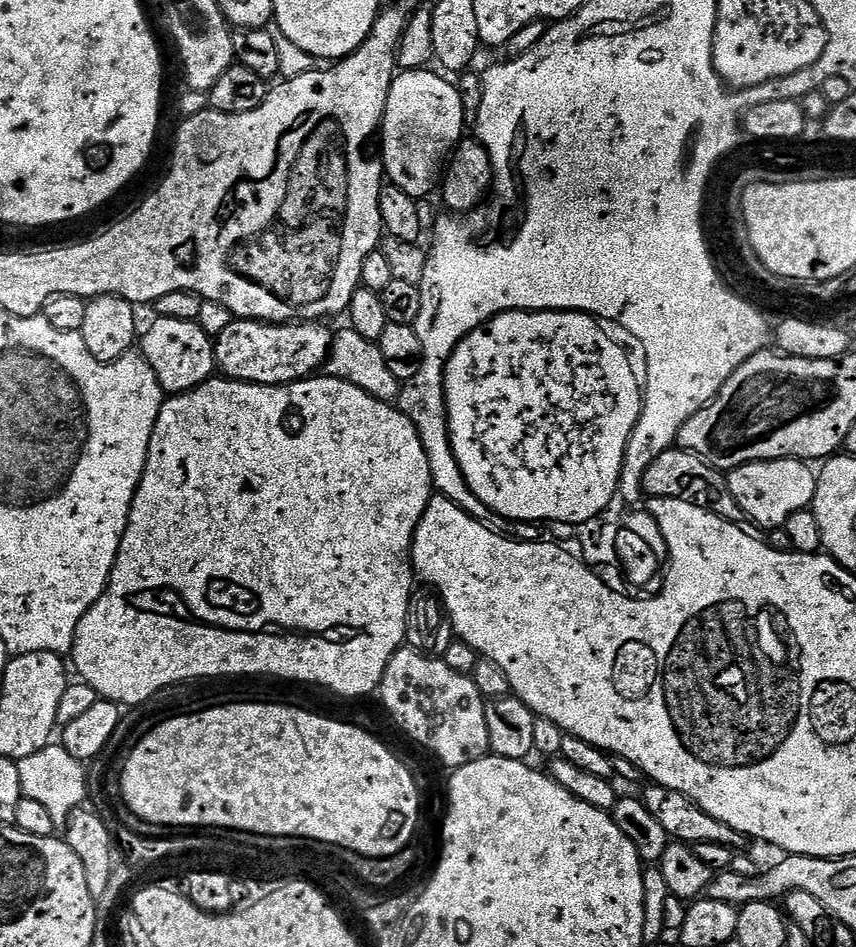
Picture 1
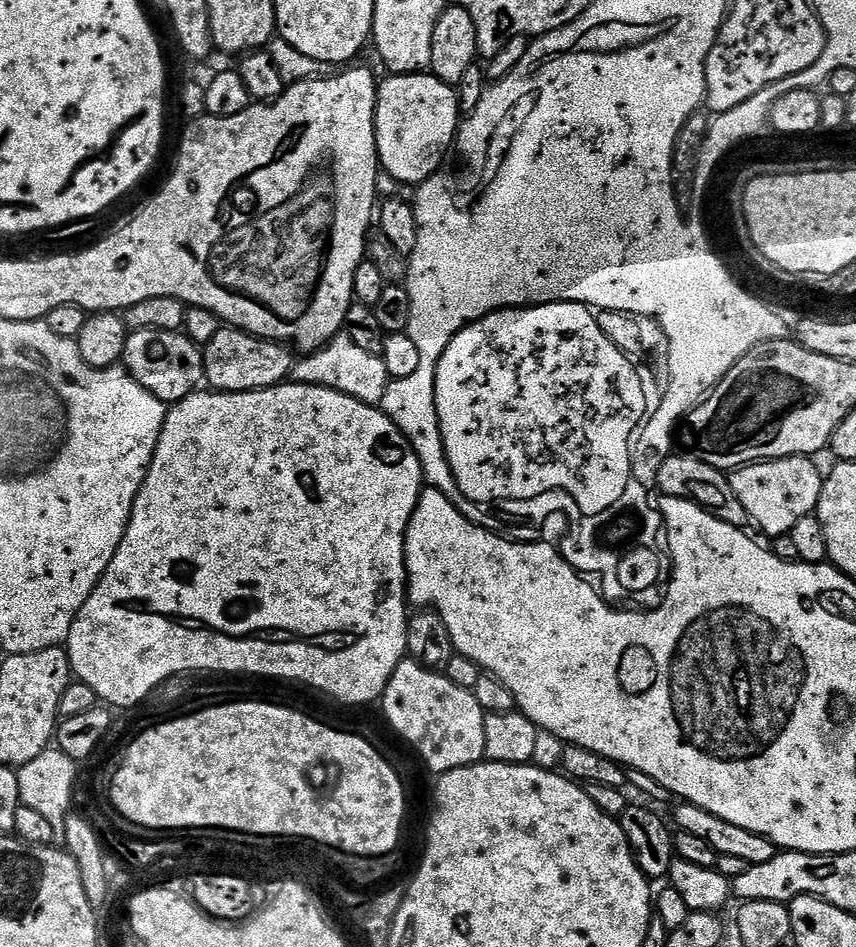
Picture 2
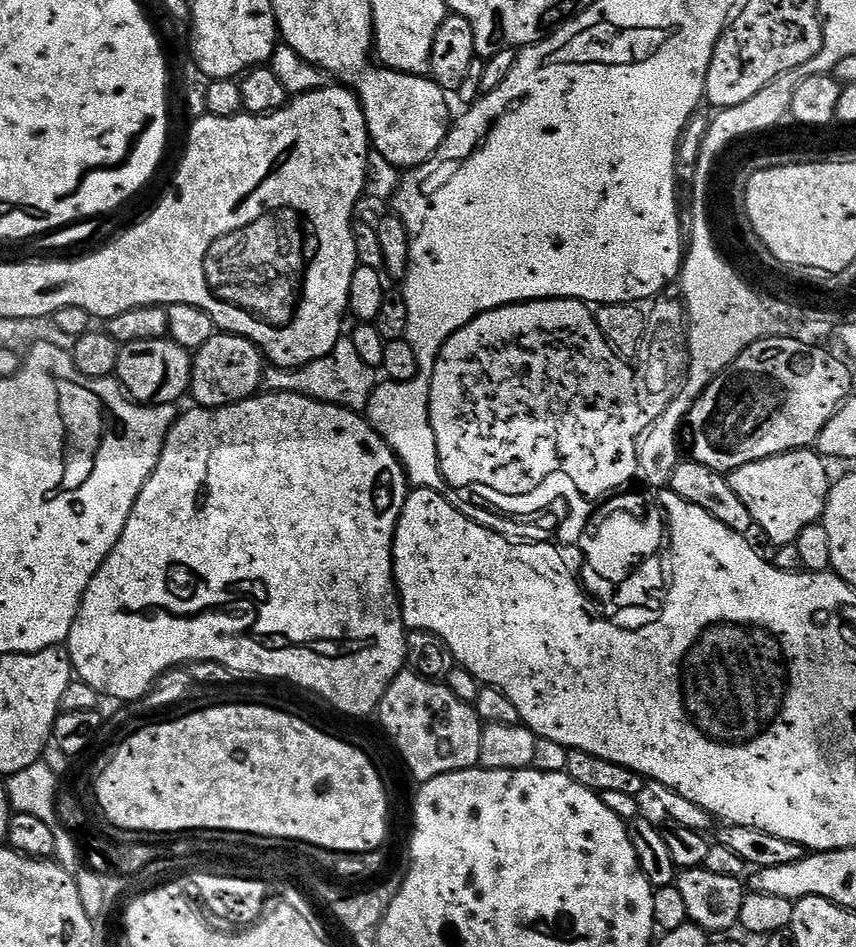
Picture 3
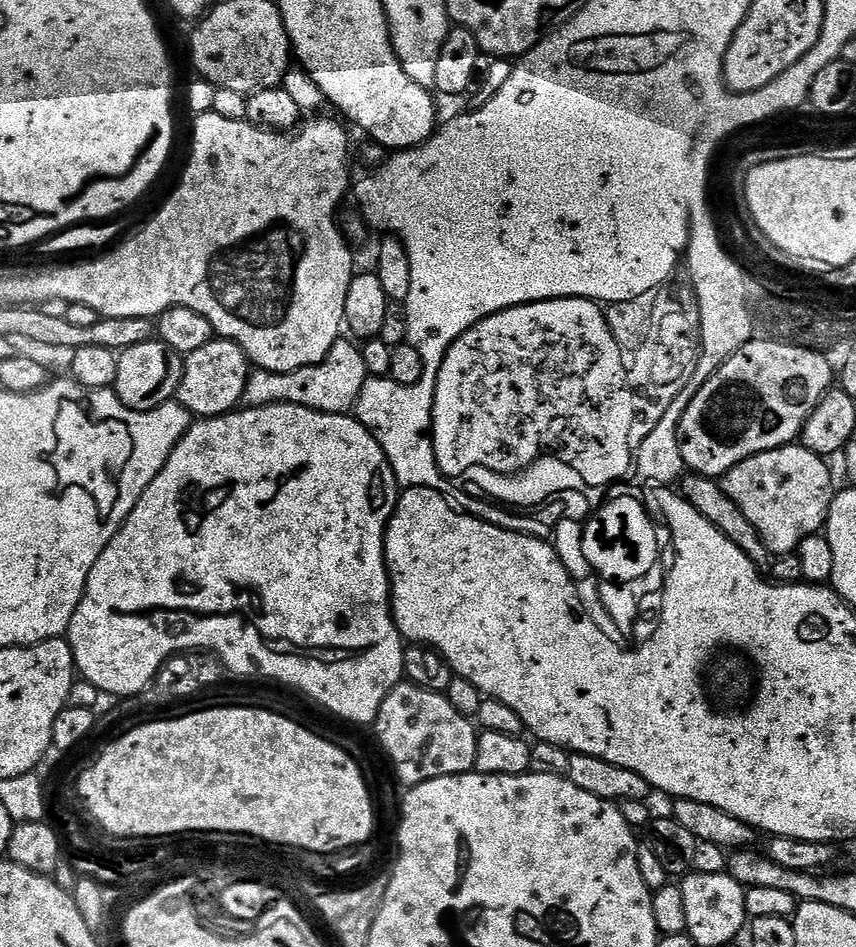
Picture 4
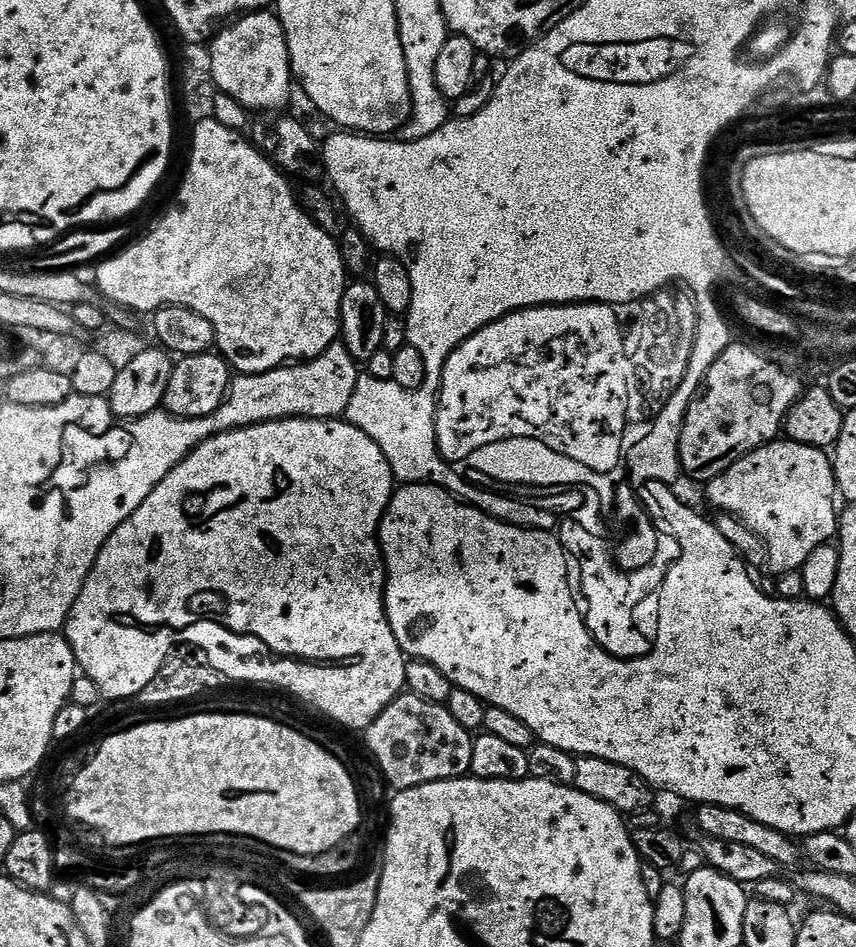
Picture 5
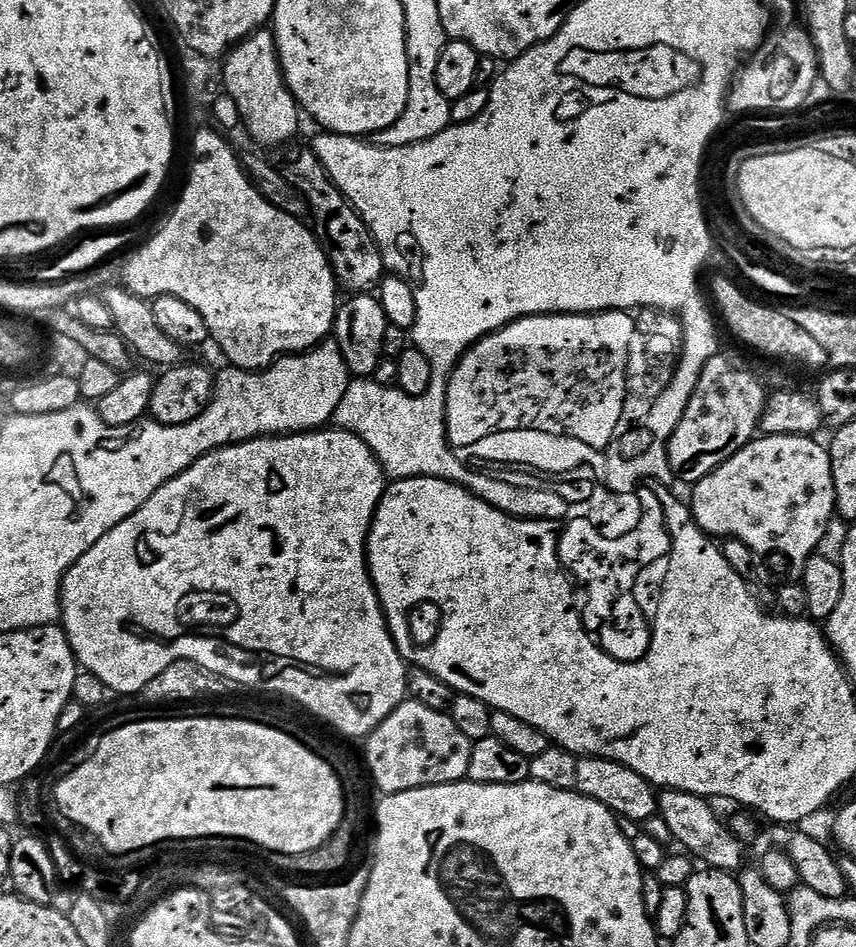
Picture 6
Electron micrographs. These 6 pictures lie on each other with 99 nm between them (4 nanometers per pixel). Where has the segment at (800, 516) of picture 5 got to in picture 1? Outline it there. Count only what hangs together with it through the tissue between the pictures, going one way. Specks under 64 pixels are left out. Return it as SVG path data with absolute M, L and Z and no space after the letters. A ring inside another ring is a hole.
M755 460L727 473L730 494L734 494L734 502L738 502L745 517L758 527L763 530L782 528L790 514L803 512L811 505L817 473L808 468L811 467L803 460Z

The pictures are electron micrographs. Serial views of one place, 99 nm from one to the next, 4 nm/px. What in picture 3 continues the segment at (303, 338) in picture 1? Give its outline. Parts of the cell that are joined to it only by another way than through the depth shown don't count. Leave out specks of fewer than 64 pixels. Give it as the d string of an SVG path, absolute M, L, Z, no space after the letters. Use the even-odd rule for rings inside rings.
M230 332L212 336L206 346L195 349L192 356L192 387L190 396L199 407L225 408L248 400L261 391L266 357L254 342Z

